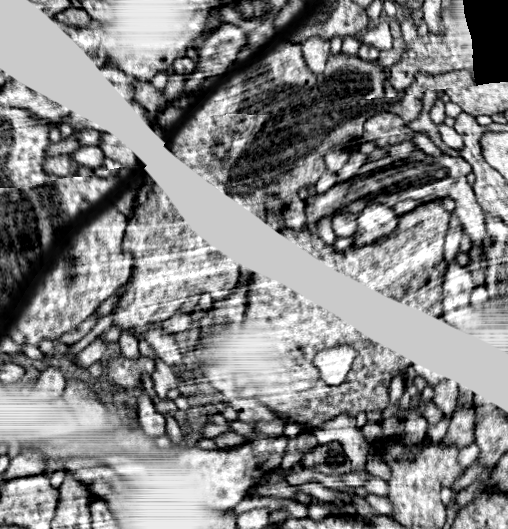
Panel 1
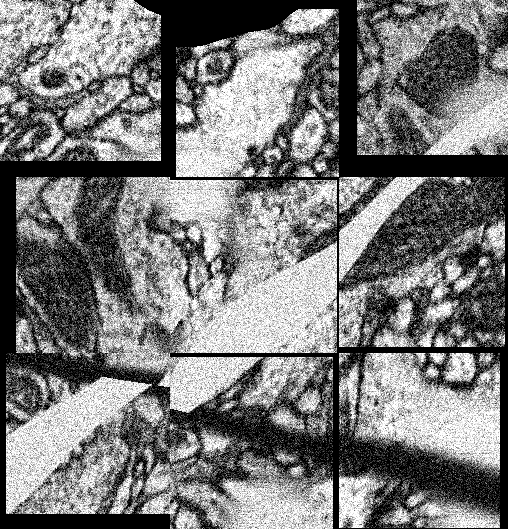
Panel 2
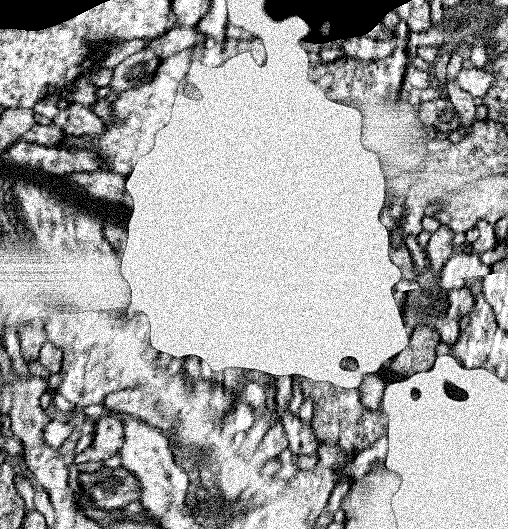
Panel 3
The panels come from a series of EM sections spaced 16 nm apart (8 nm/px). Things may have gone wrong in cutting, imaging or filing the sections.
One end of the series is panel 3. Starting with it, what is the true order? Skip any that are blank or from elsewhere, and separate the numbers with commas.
3, 2, 1

